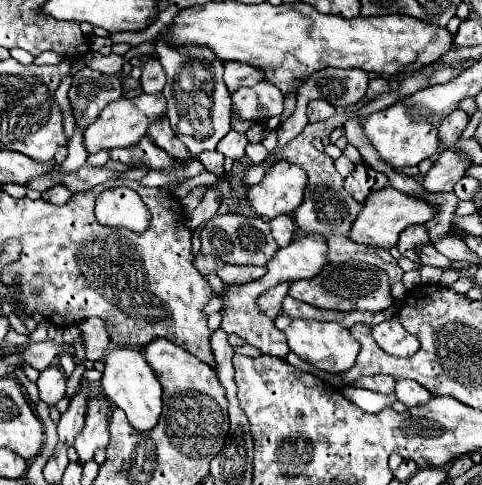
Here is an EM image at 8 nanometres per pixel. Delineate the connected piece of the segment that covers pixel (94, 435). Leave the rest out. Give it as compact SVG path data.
M100 394L88 400L88 410L84 418L84 428L80 436L74 440L74 448L80 460L92 460L98 448L106 448L110 442L108 434L108 416L110 416L110 400Z

